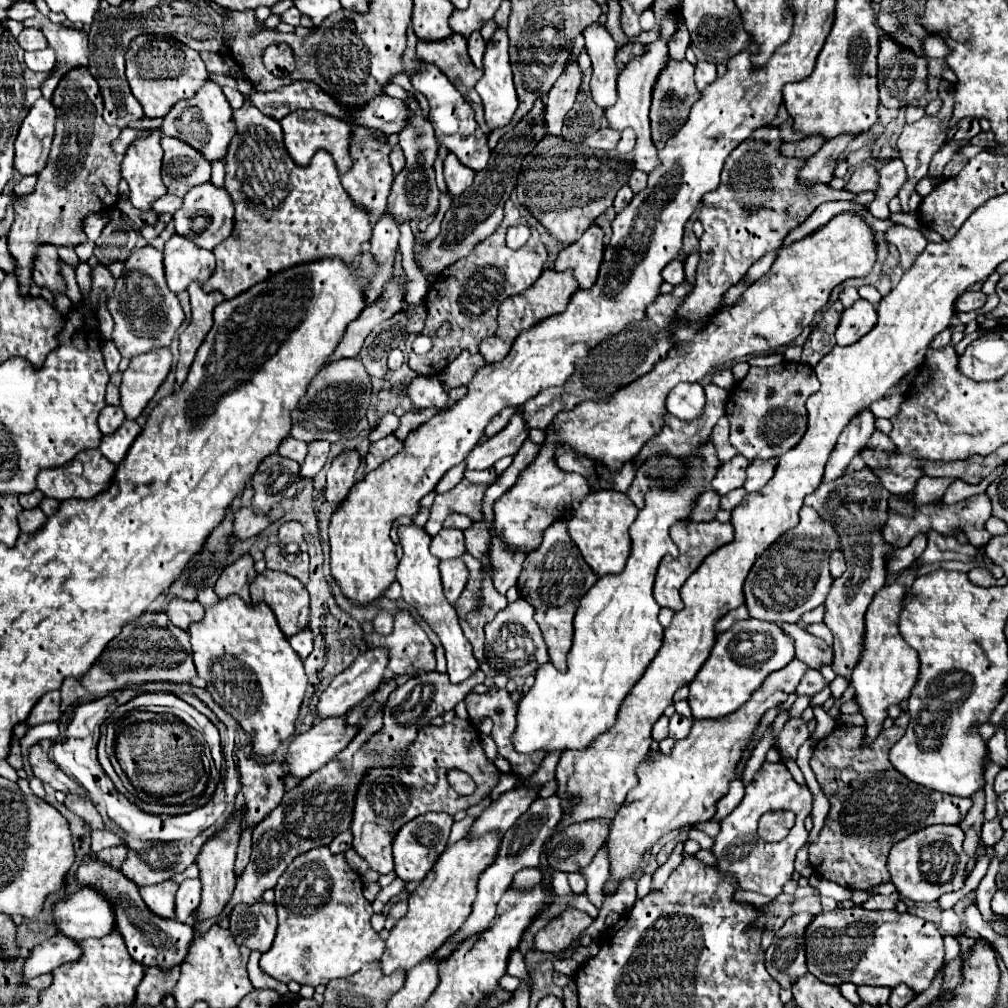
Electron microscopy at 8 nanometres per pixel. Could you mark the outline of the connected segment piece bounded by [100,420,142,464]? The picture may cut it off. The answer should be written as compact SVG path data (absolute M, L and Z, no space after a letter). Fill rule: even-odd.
M126 420L114 434L104 436L102 444L100 444L100 452L112 462L112 464L120 464L126 456L126 452L130 450L132 442L136 440L136 436L142 432L142 426L136 420Z

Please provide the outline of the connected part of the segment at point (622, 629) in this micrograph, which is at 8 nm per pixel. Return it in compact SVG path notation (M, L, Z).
M706 440L698 450L682 456L682 462L688 472L678 486L670 490L654 486L654 490L646 494L646 504L630 526L632 550L626 568L620 574L598 578L582 596L574 616L574 644L568 652L567 671L558 672L550 662L538 668L536 682L518 708L518 726L512 736L518 752L584 750L614 724L622 700L660 650L664 628L658 622L660 608L652 596L652 586L660 560L666 554L674 558L679 554L668 530L676 522L690 520L698 496L706 492L718 466L722 466L712 440Z

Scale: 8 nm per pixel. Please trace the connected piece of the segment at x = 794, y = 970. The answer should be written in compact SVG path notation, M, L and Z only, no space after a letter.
M808 912L792 914L766 950L766 970L780 982L782 988L790 988L802 974L808 972L804 934L812 920L814 914Z

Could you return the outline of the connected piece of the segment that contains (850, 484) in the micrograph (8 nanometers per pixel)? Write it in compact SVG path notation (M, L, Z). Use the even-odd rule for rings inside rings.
M864 468L852 476L840 476L834 482L822 482L818 490L804 498L804 504L814 508L820 516L830 520L840 532L840 546L846 556L846 572L834 580L830 594L826 598L824 622L834 634L834 672L850 680L858 658L862 656L862 634L864 634L864 614L874 598L874 592L886 584L886 552L890 546L882 540L880 530L886 522L888 512L888 490L882 490L878 478Z

